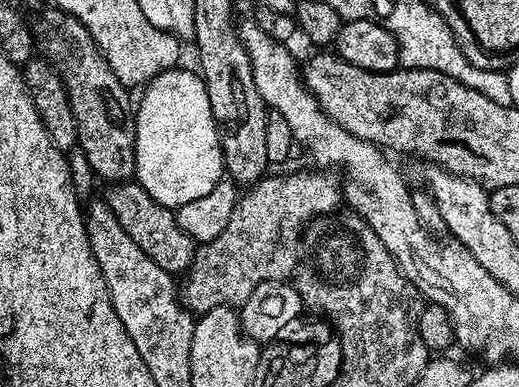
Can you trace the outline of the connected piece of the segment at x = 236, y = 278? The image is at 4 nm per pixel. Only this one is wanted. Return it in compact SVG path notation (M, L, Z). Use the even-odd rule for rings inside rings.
M318 170L322 172L290 172L287 176L267 175L265 178L255 183L249 190L243 191L238 197L238 204L232 210L232 218L228 218L228 226L214 240L207 240L194 253L194 260L191 262L188 271L185 273L186 285L181 285L180 296L187 309L191 313L201 314L213 308L225 308L227 306L241 306L246 299L262 282L269 280L283 280L293 277L300 267L300 255L298 251L302 248L302 227L309 222L313 216L322 216L325 212L330 212L342 200L342 184L337 180L335 173L330 170Z

